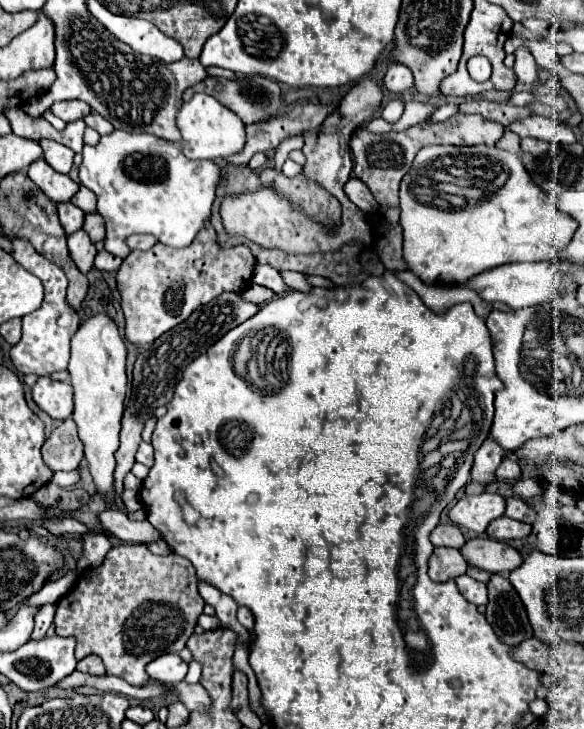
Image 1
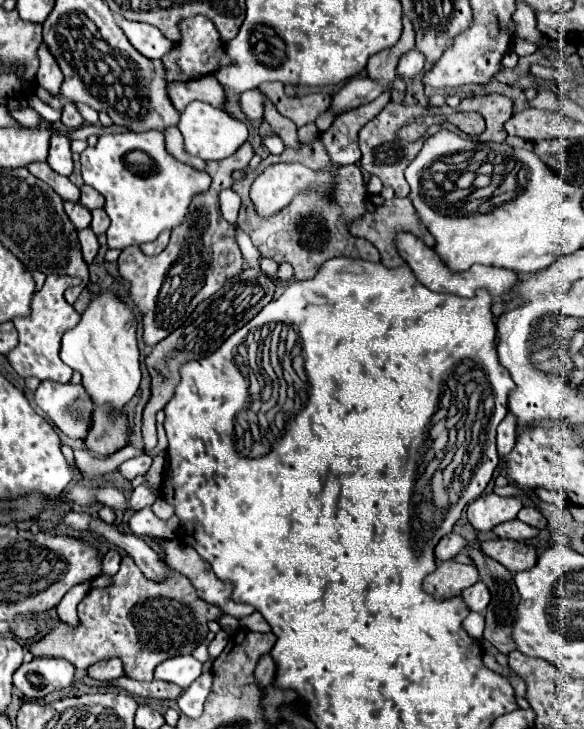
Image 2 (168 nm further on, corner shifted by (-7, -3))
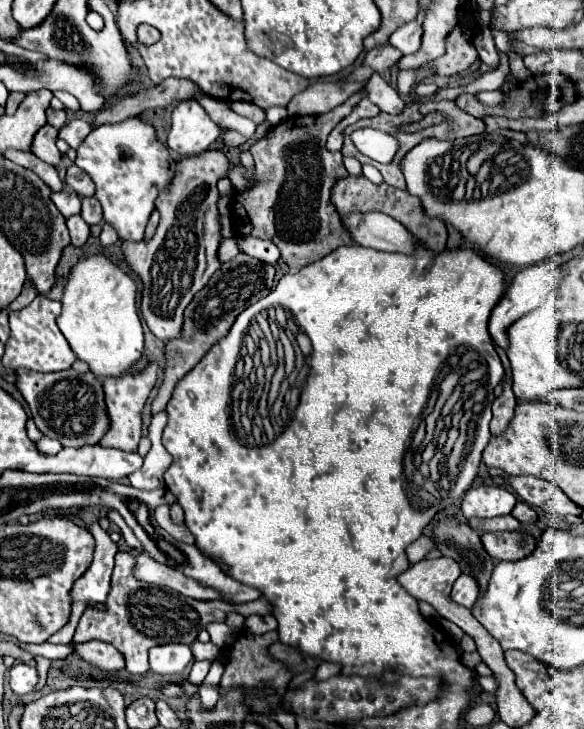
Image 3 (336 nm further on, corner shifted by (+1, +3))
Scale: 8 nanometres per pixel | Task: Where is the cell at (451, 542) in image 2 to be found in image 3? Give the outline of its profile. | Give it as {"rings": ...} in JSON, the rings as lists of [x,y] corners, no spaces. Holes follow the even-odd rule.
{"rings":[[[420,536],[420,538],[416,538],[412,544],[408,544],[406,556],[408,556],[410,564],[416,564],[416,562],[420,562],[432,548],[434,548],[434,546],[432,546],[432,540],[430,540],[428,536]]]}

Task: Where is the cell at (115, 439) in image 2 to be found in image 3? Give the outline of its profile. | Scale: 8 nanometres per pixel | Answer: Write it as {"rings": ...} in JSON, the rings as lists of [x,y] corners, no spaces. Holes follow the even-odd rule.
{"rings":[[[150,362],[140,374],[130,376],[118,376],[118,378],[104,378],[104,392],[106,392],[106,406],[108,406],[108,416],[112,418],[112,430],[100,440],[102,446],[108,448],[120,448],[124,452],[136,452],[138,442],[142,438],[142,410],[144,404],[156,384],[158,378],[158,364]]]}

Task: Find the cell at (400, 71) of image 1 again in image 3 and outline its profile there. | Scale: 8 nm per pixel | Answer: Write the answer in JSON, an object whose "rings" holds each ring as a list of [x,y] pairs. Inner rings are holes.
{"rings":[[[412,20],[394,30],[390,44],[396,46],[402,54],[412,54],[420,48],[420,40],[422,40],[422,26],[418,20]]]}

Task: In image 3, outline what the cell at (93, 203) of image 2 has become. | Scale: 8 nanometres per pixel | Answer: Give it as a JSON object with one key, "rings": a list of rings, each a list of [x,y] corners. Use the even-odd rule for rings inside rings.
{"rings":[[[72,164],[70,168],[68,168],[68,172],[66,172],[66,184],[68,184],[68,188],[70,190],[74,190],[80,198],[84,198],[84,196],[94,196],[94,180],[82,170],[82,168],[78,168],[76,164]]]}

